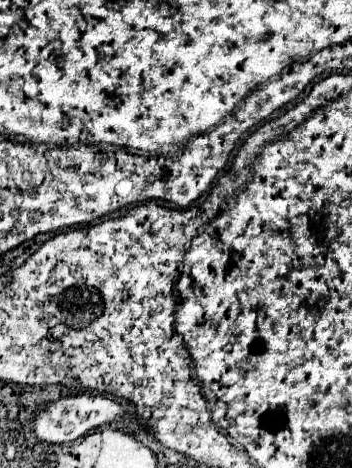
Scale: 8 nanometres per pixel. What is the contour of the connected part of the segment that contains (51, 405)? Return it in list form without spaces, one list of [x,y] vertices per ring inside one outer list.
[[[86,394],[68,396],[68,398],[60,398],[60,400],[42,404],[38,408],[38,412],[32,418],[32,434],[44,444],[66,444],[98,428],[100,424],[120,420],[124,412],[126,412],[126,404],[114,402],[104,396],[86,396]]]

